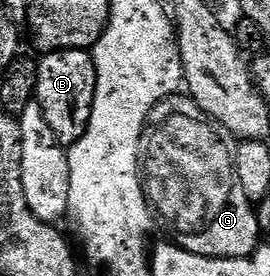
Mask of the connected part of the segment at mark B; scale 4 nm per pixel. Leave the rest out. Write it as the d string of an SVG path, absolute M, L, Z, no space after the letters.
M56 51L41 55L35 71L35 102L41 106L42 115L62 145L72 145L87 133L91 109L95 101L97 74L93 56L89 51Z

